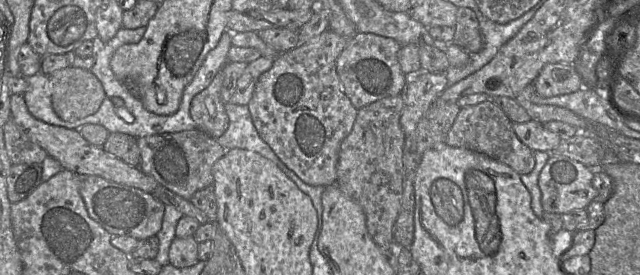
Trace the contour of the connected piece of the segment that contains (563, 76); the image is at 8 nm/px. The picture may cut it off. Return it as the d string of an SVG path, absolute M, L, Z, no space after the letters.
M566 63L545 65L533 85L536 92L544 98L570 94L585 87L574 64Z

